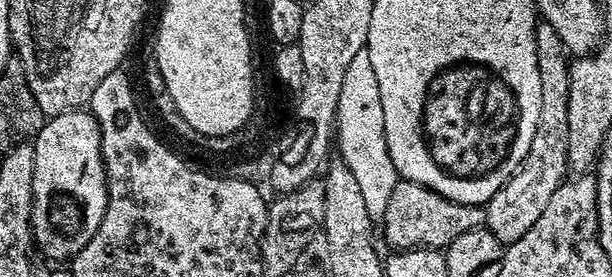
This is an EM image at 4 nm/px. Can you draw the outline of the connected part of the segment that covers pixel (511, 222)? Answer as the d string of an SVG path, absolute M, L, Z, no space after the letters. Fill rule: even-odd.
M540 22L536 26L536 53L538 54L538 79L542 84L542 110L538 113L538 130L534 130L534 139L522 166L490 198L484 208L486 227L507 246L518 242L530 226L534 226L538 214L546 210L554 190L566 178L568 168L568 127L566 126L566 106L570 78L568 77L569 57L562 38L558 38L554 26Z

